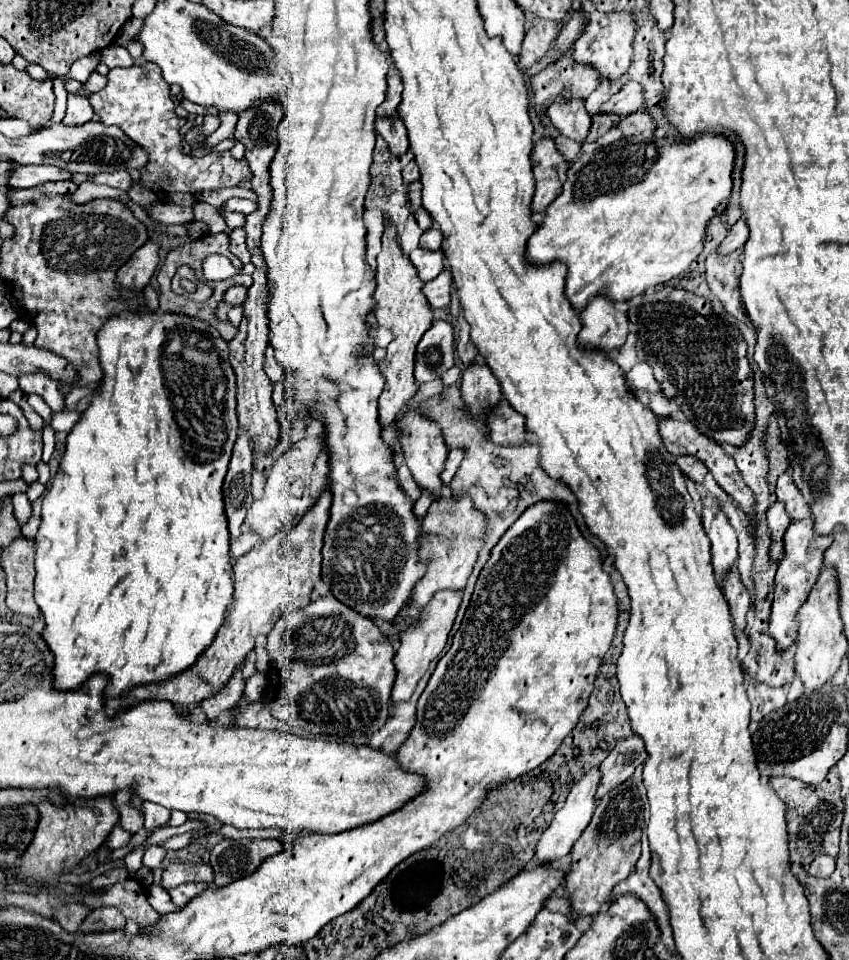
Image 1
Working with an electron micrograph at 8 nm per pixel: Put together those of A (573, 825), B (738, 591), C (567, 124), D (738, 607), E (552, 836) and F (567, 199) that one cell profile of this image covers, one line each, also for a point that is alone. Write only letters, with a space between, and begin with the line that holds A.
A E
B D
C
F

